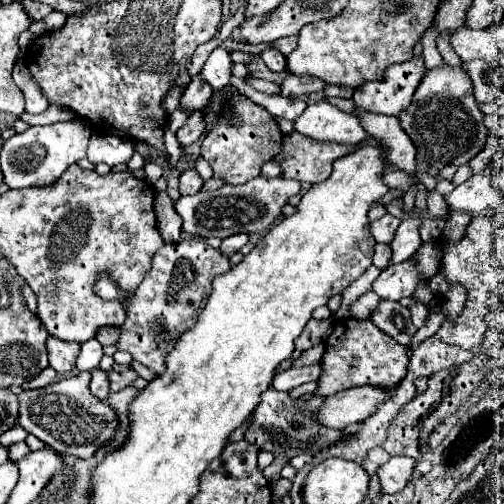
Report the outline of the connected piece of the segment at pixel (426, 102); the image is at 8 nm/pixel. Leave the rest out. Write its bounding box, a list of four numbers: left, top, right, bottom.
[398,63,488,171]

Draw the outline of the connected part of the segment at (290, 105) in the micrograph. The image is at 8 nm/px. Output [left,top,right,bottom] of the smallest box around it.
[244,85,306,121]

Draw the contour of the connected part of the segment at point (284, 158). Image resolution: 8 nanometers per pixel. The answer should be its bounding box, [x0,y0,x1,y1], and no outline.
[276,131,356,183]

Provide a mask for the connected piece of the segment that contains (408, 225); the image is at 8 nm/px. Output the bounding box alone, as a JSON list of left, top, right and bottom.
[390,219,422,265]

